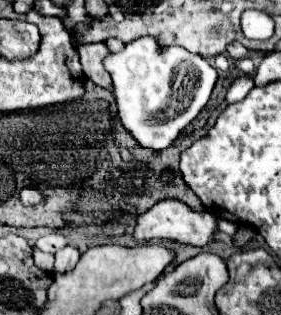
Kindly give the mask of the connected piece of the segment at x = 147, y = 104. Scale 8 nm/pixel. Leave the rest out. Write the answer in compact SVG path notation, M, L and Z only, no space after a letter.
M149 36L125 44L121 52L111 52L105 58L105 70L113 80L123 126L141 146L151 150L169 148L181 130L205 108L217 84L217 70L203 56L179 46L161 48Z

